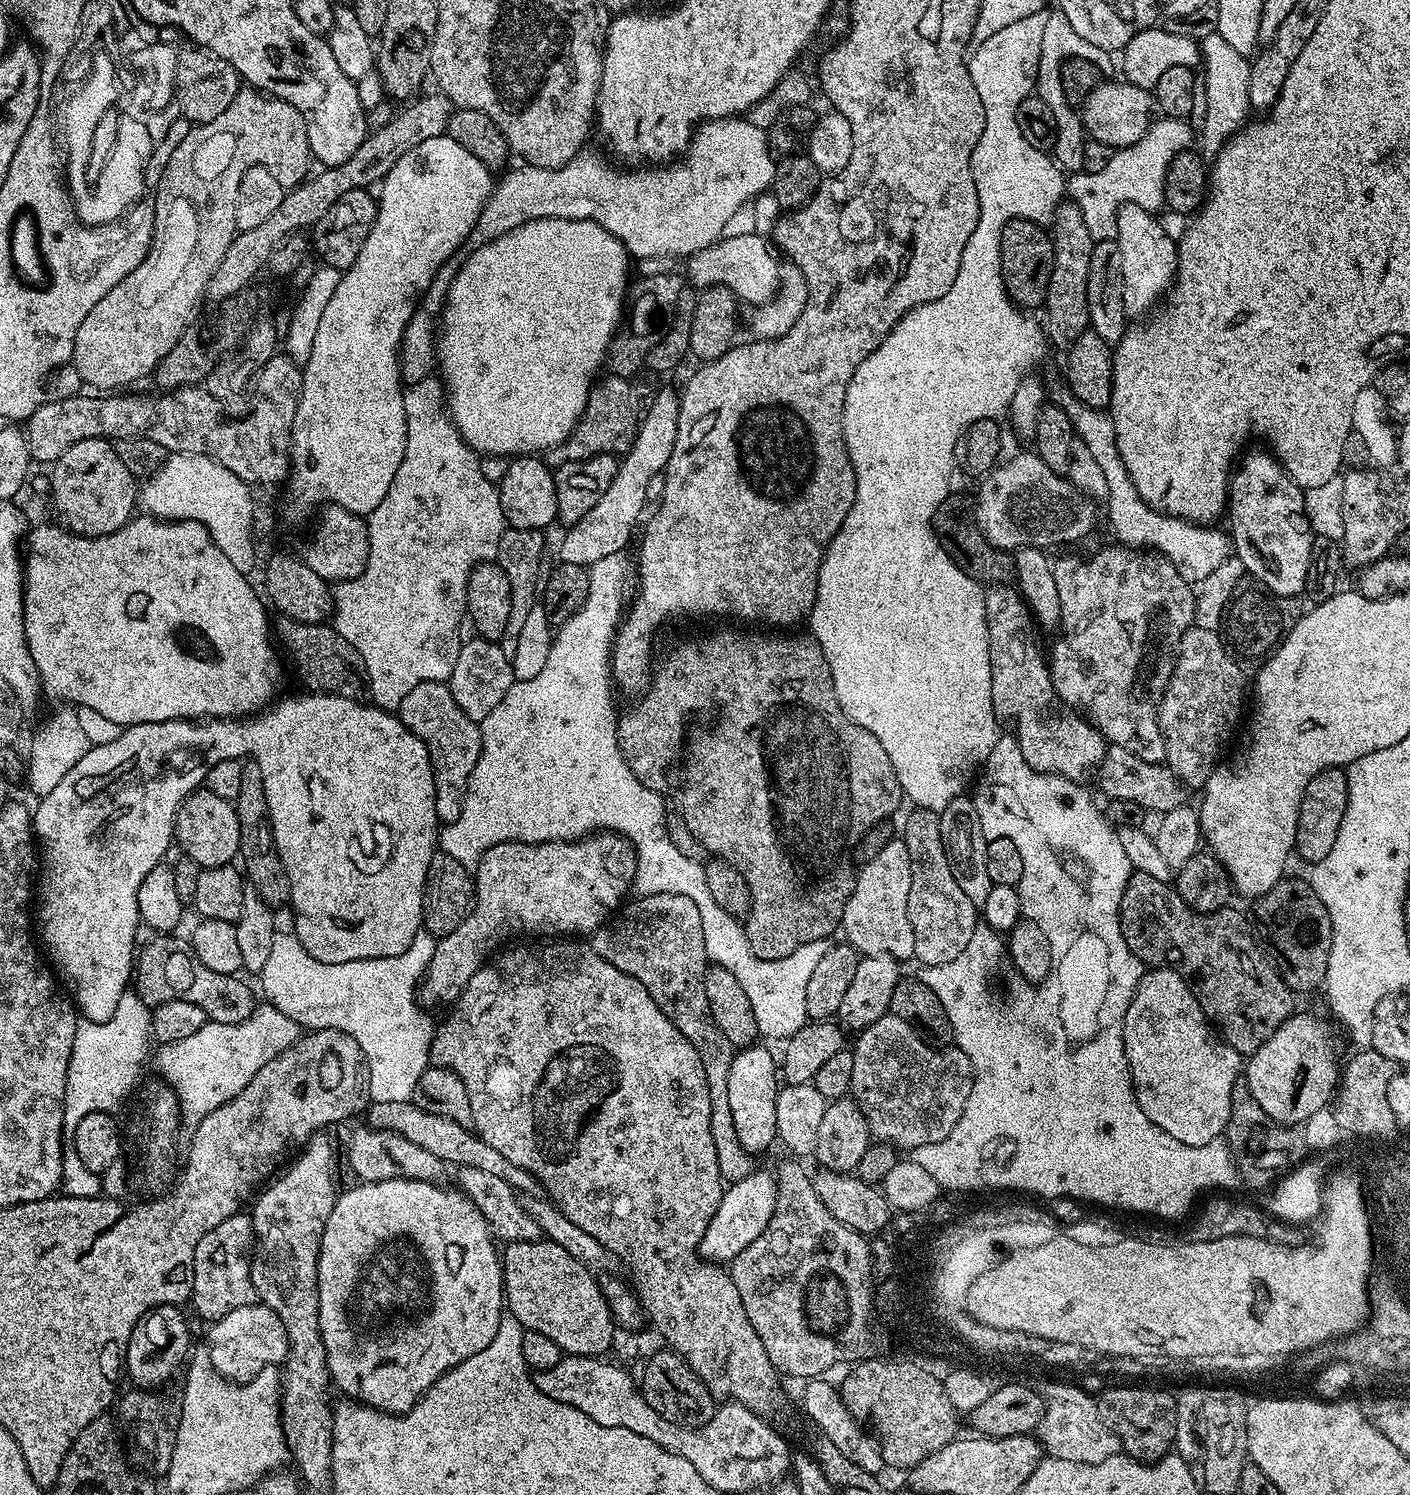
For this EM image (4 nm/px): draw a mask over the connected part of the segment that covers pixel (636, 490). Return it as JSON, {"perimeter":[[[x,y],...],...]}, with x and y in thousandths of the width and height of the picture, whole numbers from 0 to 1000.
{"perimeter":[[[471,260],[460,269],[460,274],[457,274],[457,279],[451,286],[451,292],[449,293],[445,303],[441,305],[433,325],[430,325],[430,330],[424,333],[421,341],[418,341],[416,346],[413,346],[401,355],[403,357],[397,364],[396,373],[399,377],[416,379],[444,367],[443,365],[446,363],[451,350],[452,353],[457,344],[457,336],[460,334],[460,321],[464,320],[465,318],[466,320],[475,309],[475,304],[478,304],[478,293],[481,293],[482,274],[482,266],[480,260]]]}

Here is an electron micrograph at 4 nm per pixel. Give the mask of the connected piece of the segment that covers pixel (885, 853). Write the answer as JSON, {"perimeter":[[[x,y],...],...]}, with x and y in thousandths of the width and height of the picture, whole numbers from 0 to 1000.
{"perimeter":[[[635,561],[627,565],[621,573],[607,583],[607,591],[599,607],[596,615],[598,628],[604,631],[611,640],[633,639],[639,643],[649,640],[648,622],[645,619],[644,604],[645,603],[645,587],[647,577],[645,569],[643,569],[640,561]]]}

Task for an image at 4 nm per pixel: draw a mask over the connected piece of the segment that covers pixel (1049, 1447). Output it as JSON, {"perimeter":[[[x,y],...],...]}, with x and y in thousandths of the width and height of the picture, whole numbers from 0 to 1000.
{"perimeter":[[[749,926],[742,931],[740,947],[735,955],[734,960],[738,969],[745,976],[753,978],[778,979],[796,971],[794,963],[781,951],[780,946],[777,944],[777,936],[760,926]]]}

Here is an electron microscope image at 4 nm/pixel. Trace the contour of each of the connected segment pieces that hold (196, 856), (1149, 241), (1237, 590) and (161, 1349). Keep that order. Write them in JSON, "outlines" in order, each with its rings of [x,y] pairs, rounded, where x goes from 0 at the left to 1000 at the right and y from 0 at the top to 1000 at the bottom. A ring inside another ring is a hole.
{"outlines":[[[[146,528],[135,530],[125,542],[123,562],[131,573],[141,578],[143,581],[154,581],[158,578],[165,578],[170,572],[169,544],[165,536],[155,534],[155,531],[149,531]]],[[[797,136],[791,141],[790,160],[793,167],[796,167],[797,207],[800,209],[801,212],[811,212],[823,203],[824,199],[830,193],[834,187],[835,161],[828,159],[827,154],[824,154],[822,146],[818,142],[813,142],[806,136]]],[[[887,387],[879,387],[872,397],[865,419],[868,432],[874,441],[880,445],[896,444],[919,418],[919,403],[917,399],[904,397],[904,395],[901,395],[895,389]]],[[[113,872],[111,875],[107,875],[106,876],[106,878],[104,878],[104,880],[102,880],[102,881],[100,882],[100,883],[98,885],[96,885],[96,886],[95,887],[95,890],[94,890],[94,894],[92,895],[92,898],[91,898],[91,904],[88,907],[88,912],[89,913],[90,922],[91,920],[91,922],[94,922],[94,924],[96,925],[98,928],[101,928],[99,930],[113,930],[113,929],[116,929],[117,928],[117,926],[118,926],[116,925],[118,925],[118,923],[121,922],[121,920],[123,920],[124,918],[127,916],[127,915],[128,917],[129,913],[131,912],[131,910],[133,910],[134,909],[135,901],[133,902],[133,898],[135,898],[136,894],[135,892],[133,892],[133,883],[128,878],[130,878],[130,877],[128,877],[128,876],[127,874],[126,874],[126,873],[124,873],[124,872]]]]}

